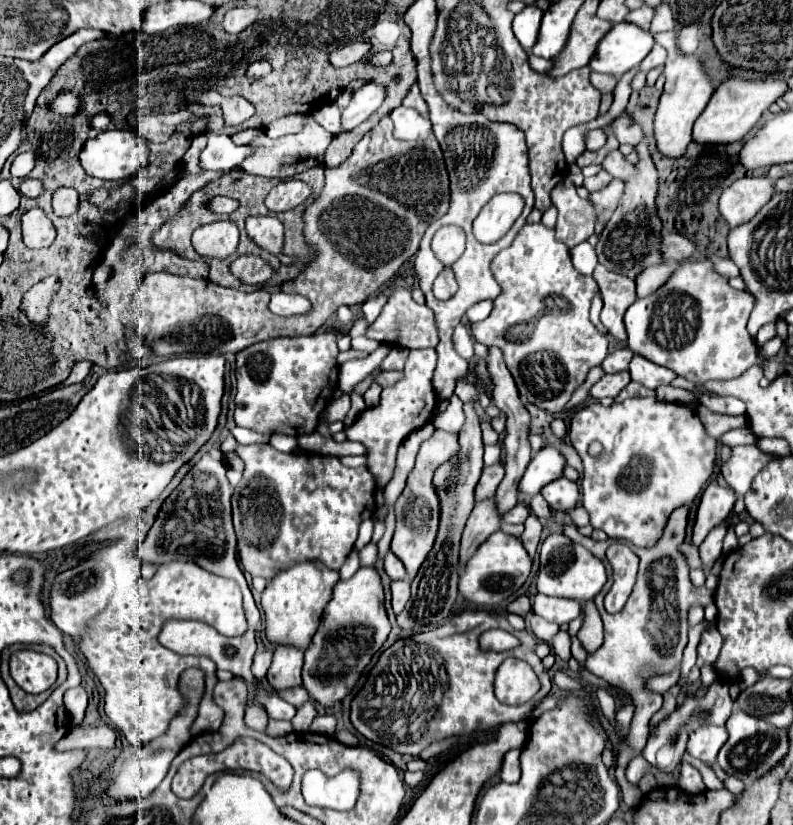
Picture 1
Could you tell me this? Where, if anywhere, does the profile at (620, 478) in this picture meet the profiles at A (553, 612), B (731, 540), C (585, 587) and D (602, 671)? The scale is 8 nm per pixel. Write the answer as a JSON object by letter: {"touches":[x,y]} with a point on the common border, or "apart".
{"A":"apart","B":"apart","C":"apart","D":{"touches":[662,532]}}

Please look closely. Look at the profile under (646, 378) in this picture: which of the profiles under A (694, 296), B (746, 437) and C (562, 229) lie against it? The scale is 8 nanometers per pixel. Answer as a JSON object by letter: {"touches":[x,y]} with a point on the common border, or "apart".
{"A":{"touches":[656,364]},"B":"apart","C":"apart"}

